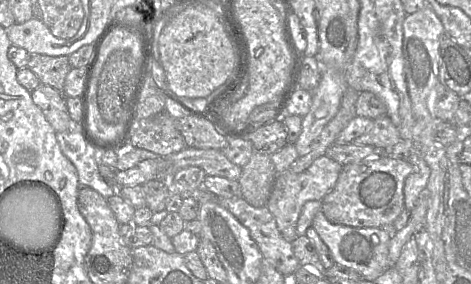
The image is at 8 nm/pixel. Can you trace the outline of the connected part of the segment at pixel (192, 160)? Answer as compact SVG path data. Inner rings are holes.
M185 147L180 152L164 158L166 160L165 172L162 178L158 178L156 180L162 180L167 187L171 183L174 174L178 170L186 167L199 167L202 170L204 170L204 172L208 176L223 177L231 181L237 181L242 172L242 167L229 161L227 157L223 154L222 150L218 150L218 149L198 149L192 147Z

